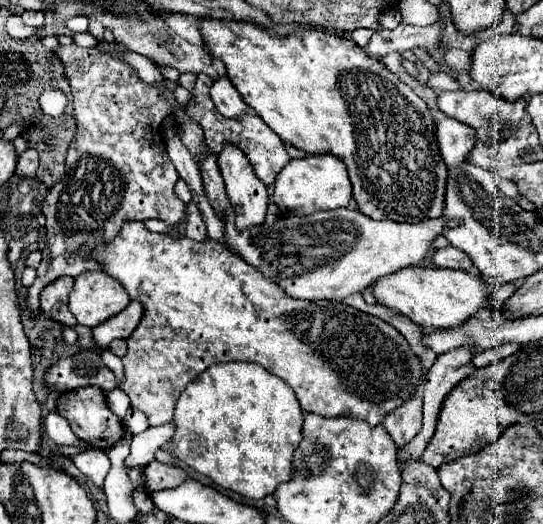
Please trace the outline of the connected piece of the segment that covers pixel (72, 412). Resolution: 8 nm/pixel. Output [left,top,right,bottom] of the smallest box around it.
[57,387,123,449]

